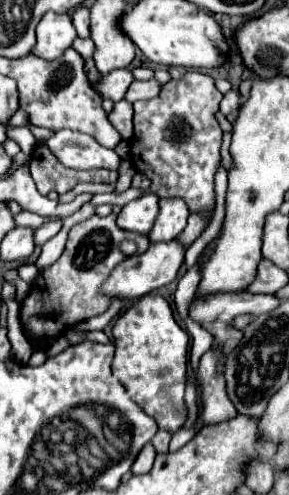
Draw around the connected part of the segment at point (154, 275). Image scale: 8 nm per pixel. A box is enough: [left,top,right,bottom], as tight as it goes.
[103,240,187,300]

